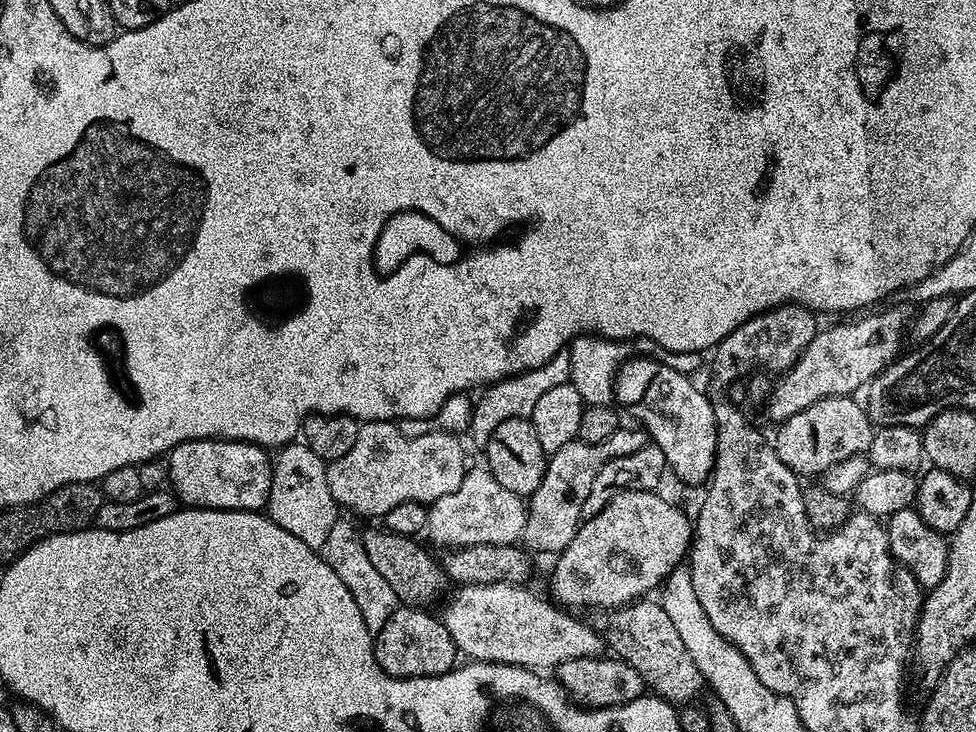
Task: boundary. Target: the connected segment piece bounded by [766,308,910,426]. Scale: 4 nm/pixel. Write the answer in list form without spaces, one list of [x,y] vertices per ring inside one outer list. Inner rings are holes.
[[[884,308],[881,312],[869,311],[867,314],[848,318],[845,324],[833,328],[821,327],[810,343],[801,350],[794,366],[771,385],[767,395],[766,409],[773,425],[779,426],[798,410],[814,406],[822,398],[852,396],[856,391],[871,384],[879,372],[901,355],[900,342],[910,324],[910,312],[904,308]]]

